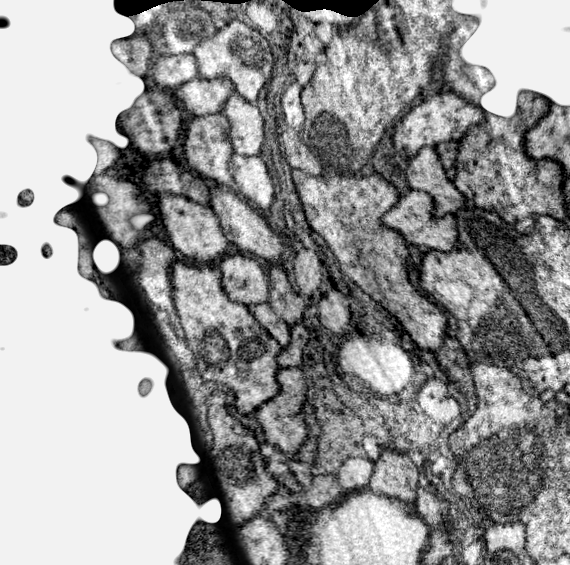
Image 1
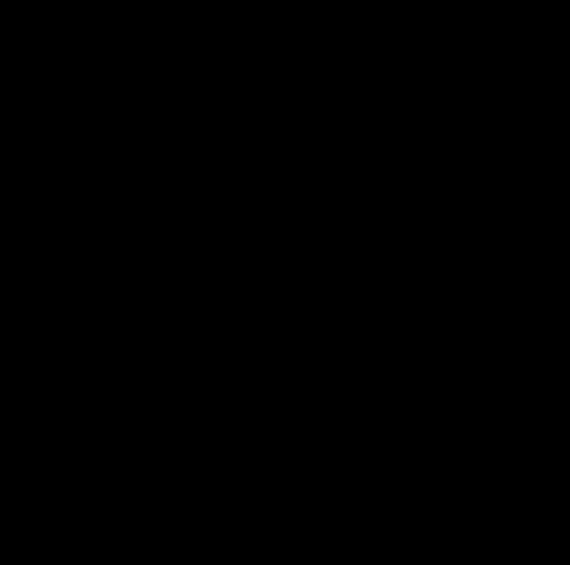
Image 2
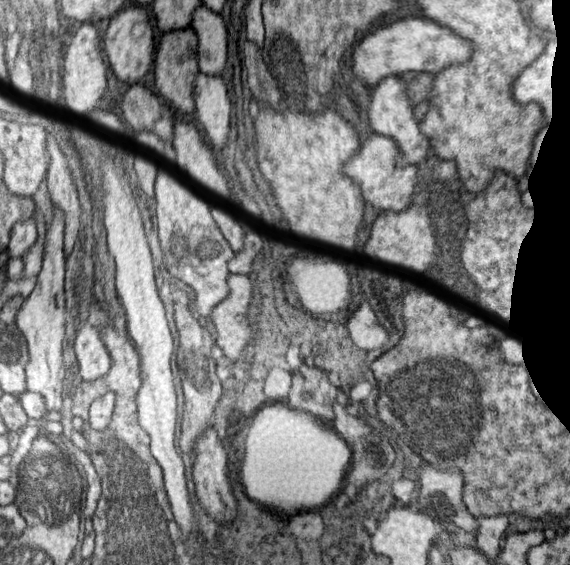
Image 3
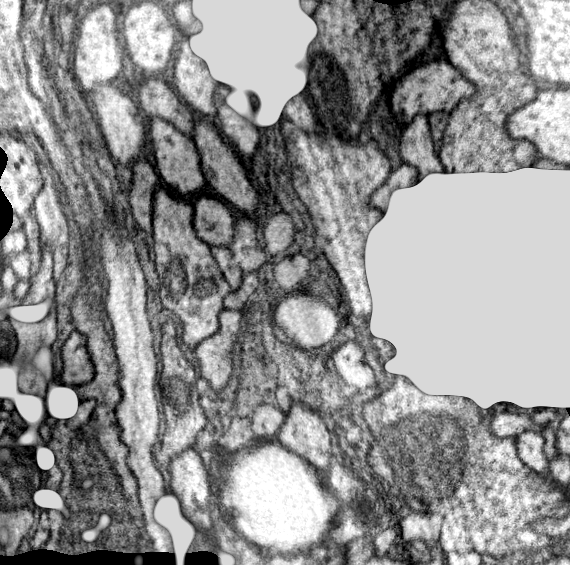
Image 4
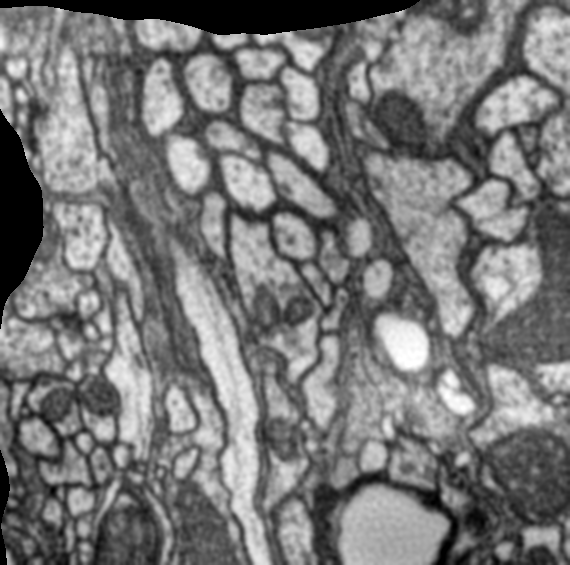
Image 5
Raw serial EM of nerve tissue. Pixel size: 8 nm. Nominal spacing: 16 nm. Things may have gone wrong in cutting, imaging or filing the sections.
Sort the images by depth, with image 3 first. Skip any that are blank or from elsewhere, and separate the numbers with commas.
3, 5, 1, 4

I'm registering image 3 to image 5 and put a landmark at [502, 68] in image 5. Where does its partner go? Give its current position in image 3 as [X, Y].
[388, 11]

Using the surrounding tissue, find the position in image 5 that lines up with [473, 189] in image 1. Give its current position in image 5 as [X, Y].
[552, 175]

